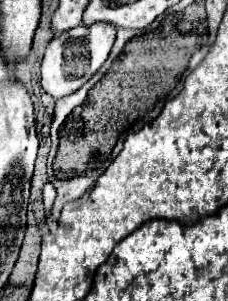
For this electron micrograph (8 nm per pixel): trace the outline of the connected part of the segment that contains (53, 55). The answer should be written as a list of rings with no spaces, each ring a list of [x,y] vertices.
[[[101,23],[91,25],[89,29],[77,27],[77,29],[65,31],[61,35],[55,35],[49,41],[49,45],[45,49],[43,63],[41,63],[41,87],[43,87],[43,91],[51,99],[61,99],[65,95],[75,93],[107,61],[111,47],[113,47],[113,41],[115,41],[113,25],[101,25]]]

